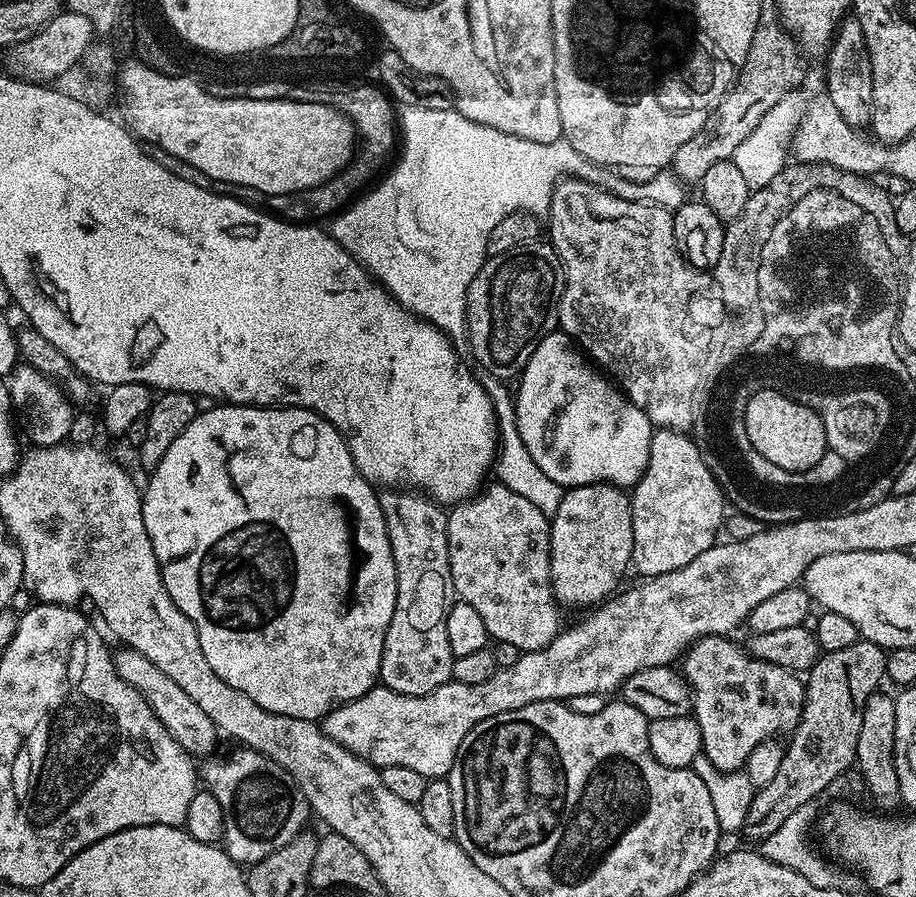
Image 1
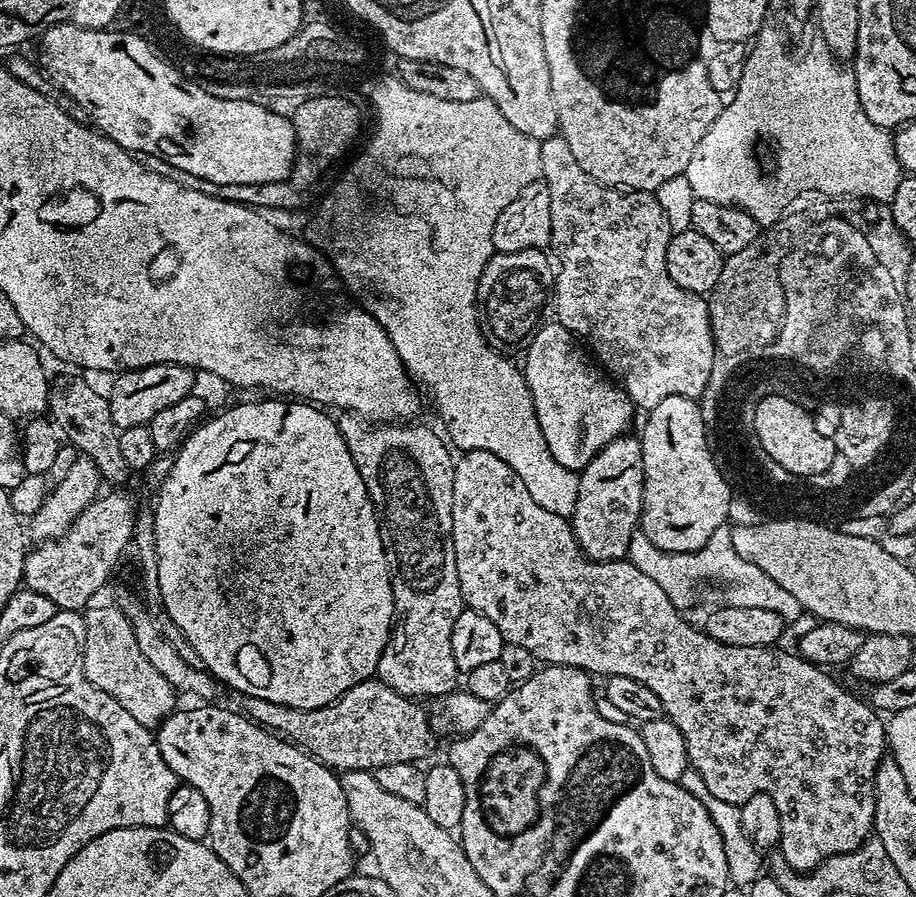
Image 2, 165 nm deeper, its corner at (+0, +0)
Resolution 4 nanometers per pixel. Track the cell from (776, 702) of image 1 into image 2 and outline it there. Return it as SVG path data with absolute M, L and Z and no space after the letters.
M474 450L465 452L456 460L454 470L454 486L452 487L452 541L454 542L454 558L458 566L458 582L460 593L465 605L473 608L478 614L486 614L498 630L502 630L505 644L522 646L530 650L538 662L545 665L561 664L583 668L585 672L596 678L621 676L634 678L654 690L658 694L658 702L662 702L664 715L678 726L682 738L686 738L686 754L688 763L694 771L702 776L702 782L714 798L724 802L742 805L746 798L754 798L754 794L764 792L778 809L778 822L782 822L782 834L778 852L786 862L801 874L811 872L823 860L832 855L846 854L862 846L865 840L873 835L874 829L874 774L881 760L886 755L886 724L881 713L873 708L867 699L859 700L847 692L838 681L825 669L819 668L805 660L795 651L783 652L780 646L759 648L758 646L726 646L722 642L714 642L699 627L696 628L688 620L683 620L681 609L670 602L662 587L658 586L647 574L642 574L630 560L591 560L584 555L572 533L571 523L558 514L550 514L550 510L538 506L534 498L530 498L530 490L522 483L522 478L502 458L490 454L490 450Z

